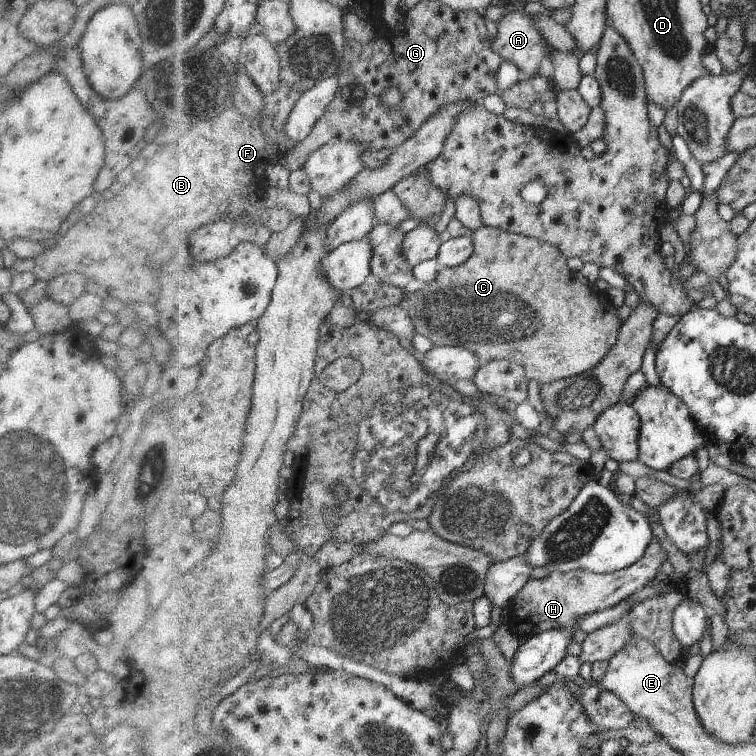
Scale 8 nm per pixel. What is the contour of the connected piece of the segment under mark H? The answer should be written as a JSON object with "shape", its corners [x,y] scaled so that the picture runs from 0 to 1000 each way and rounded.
{"shape":[[[870,713],[860,718],[854,730],[837,747],[819,754],[816,758],[784,758],[774,754],[759,754],[749,759],[730,755],[728,762],[716,766],[700,767],[675,794],[668,807],[665,825],[672,828],[684,847],[721,837],[724,833],[749,833],[759,839],[765,833],[765,821],[776,813],[786,812],[815,802],[821,794],[839,786],[854,775],[874,751],[876,743],[882,739],[876,729]]]}

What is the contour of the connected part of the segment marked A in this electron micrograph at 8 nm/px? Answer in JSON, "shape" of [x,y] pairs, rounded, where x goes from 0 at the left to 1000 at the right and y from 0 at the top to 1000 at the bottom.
{"shape":[[[675,12],[657,30],[652,65],[698,101],[712,99],[714,85],[729,63],[706,32],[705,21]]]}

